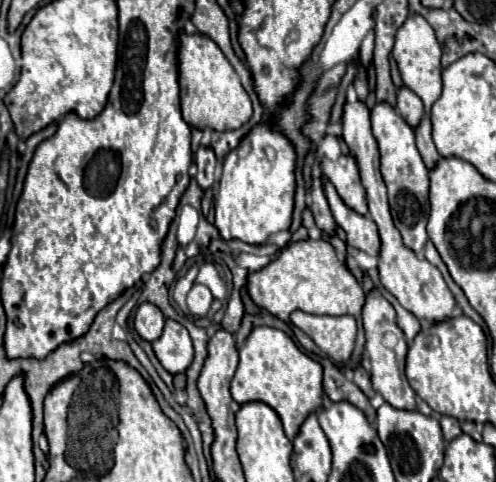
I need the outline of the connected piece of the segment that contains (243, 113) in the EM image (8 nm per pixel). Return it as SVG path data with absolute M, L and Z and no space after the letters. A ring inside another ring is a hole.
M180 34L180 98L182 116L188 126L204 130L212 128L216 132L236 130L244 126L252 116L252 102L240 84L238 74L222 54L222 50L208 36L202 34Z

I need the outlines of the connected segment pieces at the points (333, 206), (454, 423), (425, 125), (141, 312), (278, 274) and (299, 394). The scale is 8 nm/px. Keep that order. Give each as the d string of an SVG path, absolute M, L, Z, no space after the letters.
M324 180L324 194L330 206L330 212L336 220L336 224L346 232L346 242L370 256L376 256L380 250L380 236L378 236L378 228L374 224L372 218L356 214L354 210L350 210L342 198L336 194L336 188L332 186L332 182Z
M442 416L440 424L442 424L442 432L444 432L444 438L446 438L448 442L450 442L450 440L454 440L456 436L460 436L460 434L462 434L460 422L458 422L456 418L452 418L452 416Z
M424 116L420 126L416 128L416 146L420 150L420 156L426 164L426 168L432 170L432 166L436 166L436 162L440 160L440 154L436 152L436 146L432 142L432 124L430 124L428 116Z
M140 304L134 316L134 330L138 332L138 336L146 342L154 342L156 338L160 338L162 328L164 328L164 314L160 312L160 308L152 306L152 304Z
M324 238L290 242L276 260L262 270L248 274L246 288L258 308L268 310L280 320L288 320L290 312L296 308L310 314L350 314L360 320L366 298L362 286L356 282L348 266L336 258L332 244Z
M258 326L250 332L240 350L240 362L230 392L238 404L260 400L274 408L284 424L286 436L294 440L302 422L324 406L322 366L306 356L282 330Z

